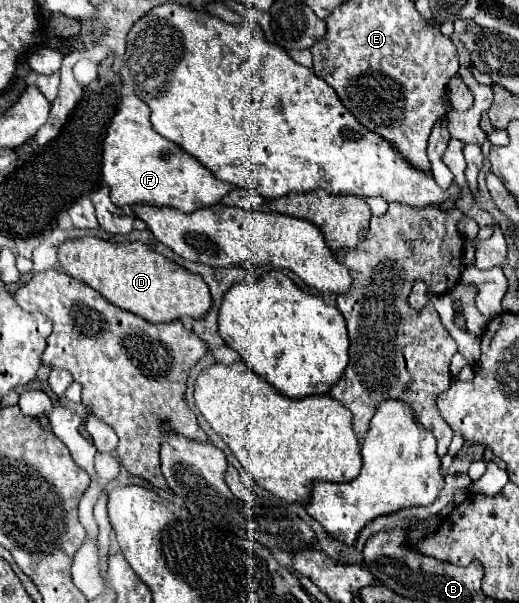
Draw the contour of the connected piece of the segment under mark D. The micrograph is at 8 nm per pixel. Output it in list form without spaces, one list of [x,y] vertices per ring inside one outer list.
[[[100,238],[66,240],[58,246],[60,266],[72,278],[98,290],[110,304],[148,322],[170,322],[182,316],[204,318],[212,306],[210,288],[198,276],[160,256],[142,242],[110,242]]]

